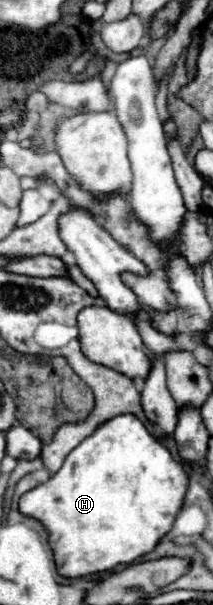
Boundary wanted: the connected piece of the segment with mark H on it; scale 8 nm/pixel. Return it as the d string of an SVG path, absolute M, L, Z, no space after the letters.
M119 415L103 423L91 437L83 439L49 481L27 491L19 499L19 513L37 519L45 527L55 553L57 573L75 579L111 571L121 563L131 565L135 559L153 551L183 507L187 481L183 465L171 457L135 415Z

